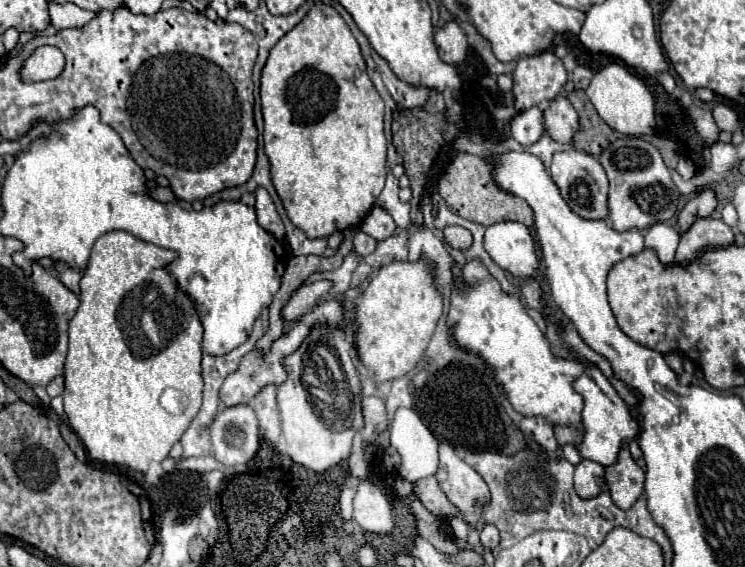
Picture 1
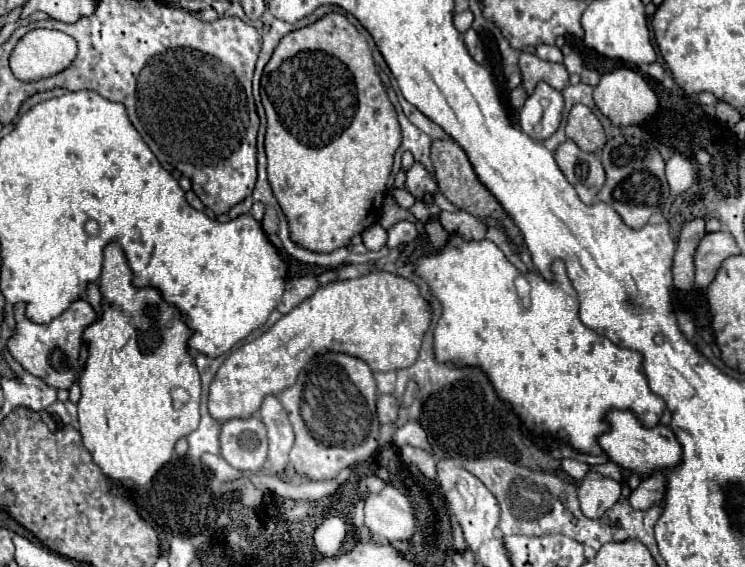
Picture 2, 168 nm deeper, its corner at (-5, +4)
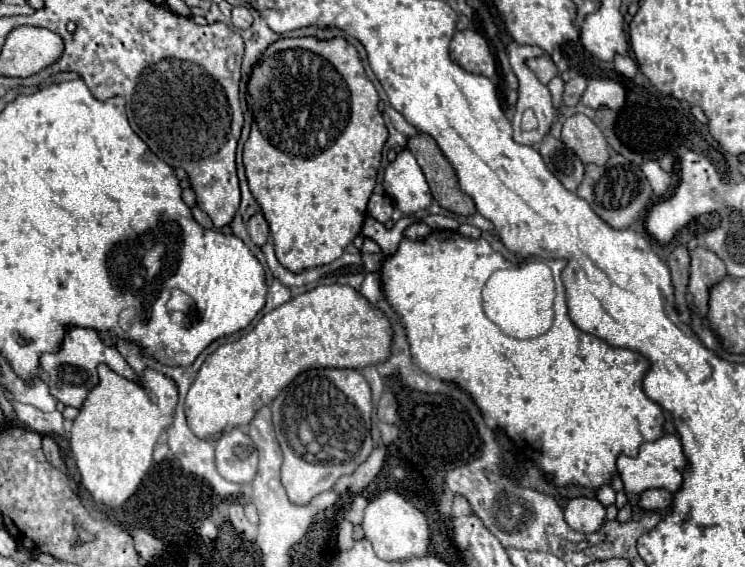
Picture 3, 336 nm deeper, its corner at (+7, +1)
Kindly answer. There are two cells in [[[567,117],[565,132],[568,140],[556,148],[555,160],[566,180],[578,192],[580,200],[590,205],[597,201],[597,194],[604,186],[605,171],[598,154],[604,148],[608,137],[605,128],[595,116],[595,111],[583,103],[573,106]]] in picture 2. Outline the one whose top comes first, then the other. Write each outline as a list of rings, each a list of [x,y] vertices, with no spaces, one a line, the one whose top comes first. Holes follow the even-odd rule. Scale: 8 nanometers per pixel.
[[[583,103],[576,104],[569,111],[566,136],[579,148],[591,154],[599,154],[608,139],[605,128],[595,116],[595,111]]]
[[[568,139],[556,148],[555,160],[584,204],[597,201],[597,194],[605,181],[604,167],[598,154],[585,152]]]

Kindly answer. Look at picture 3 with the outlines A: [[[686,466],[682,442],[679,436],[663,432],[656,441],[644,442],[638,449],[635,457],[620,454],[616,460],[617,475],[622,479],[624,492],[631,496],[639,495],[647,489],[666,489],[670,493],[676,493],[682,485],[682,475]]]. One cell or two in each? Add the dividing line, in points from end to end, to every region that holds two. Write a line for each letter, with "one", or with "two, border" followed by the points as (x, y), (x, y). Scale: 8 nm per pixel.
A: one

